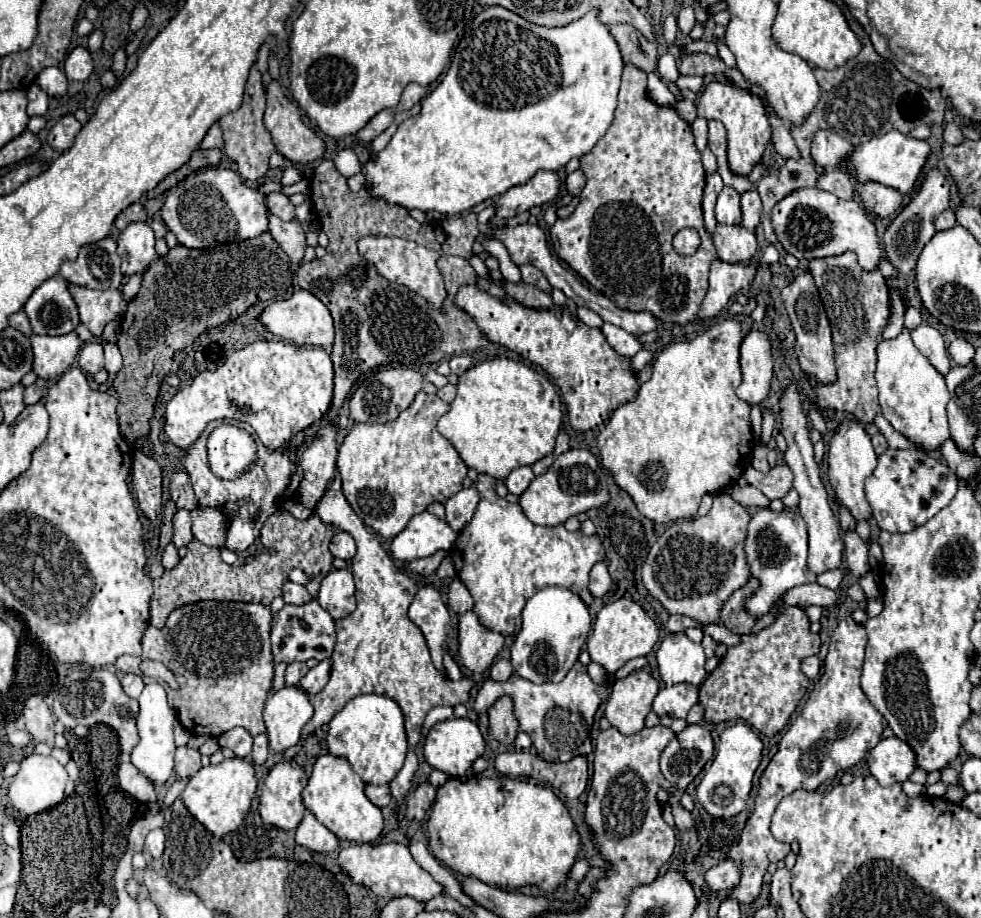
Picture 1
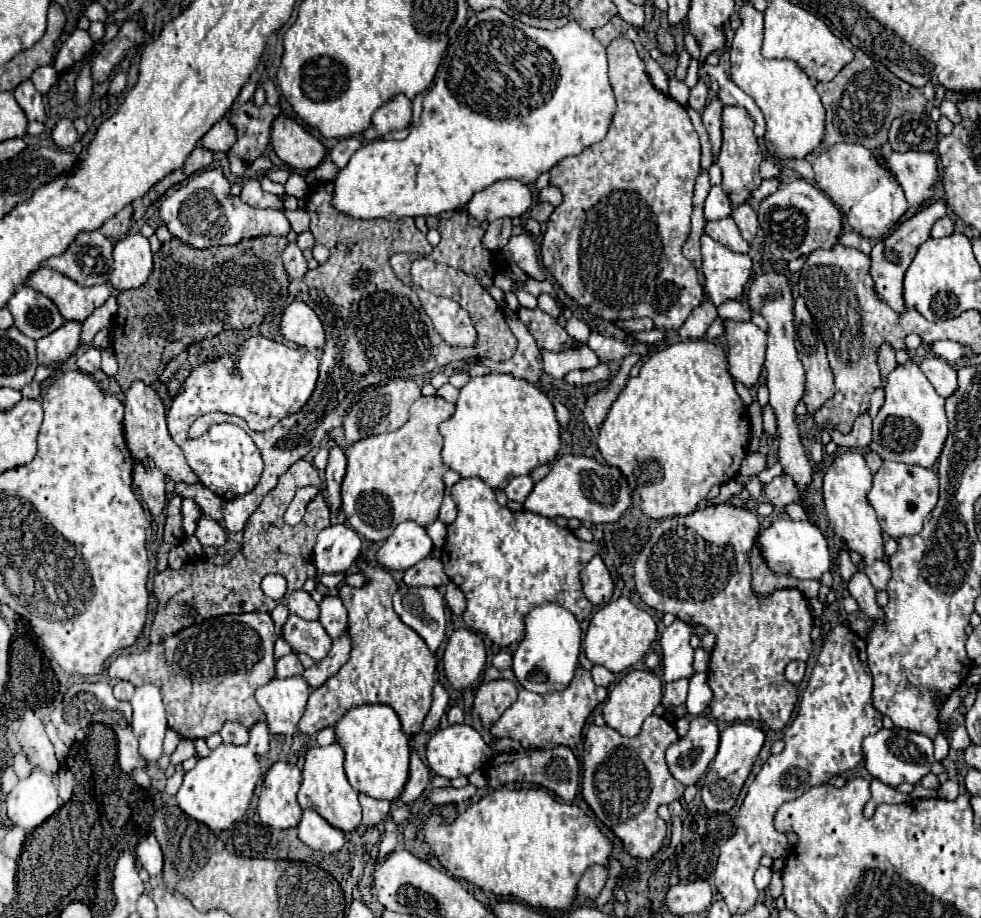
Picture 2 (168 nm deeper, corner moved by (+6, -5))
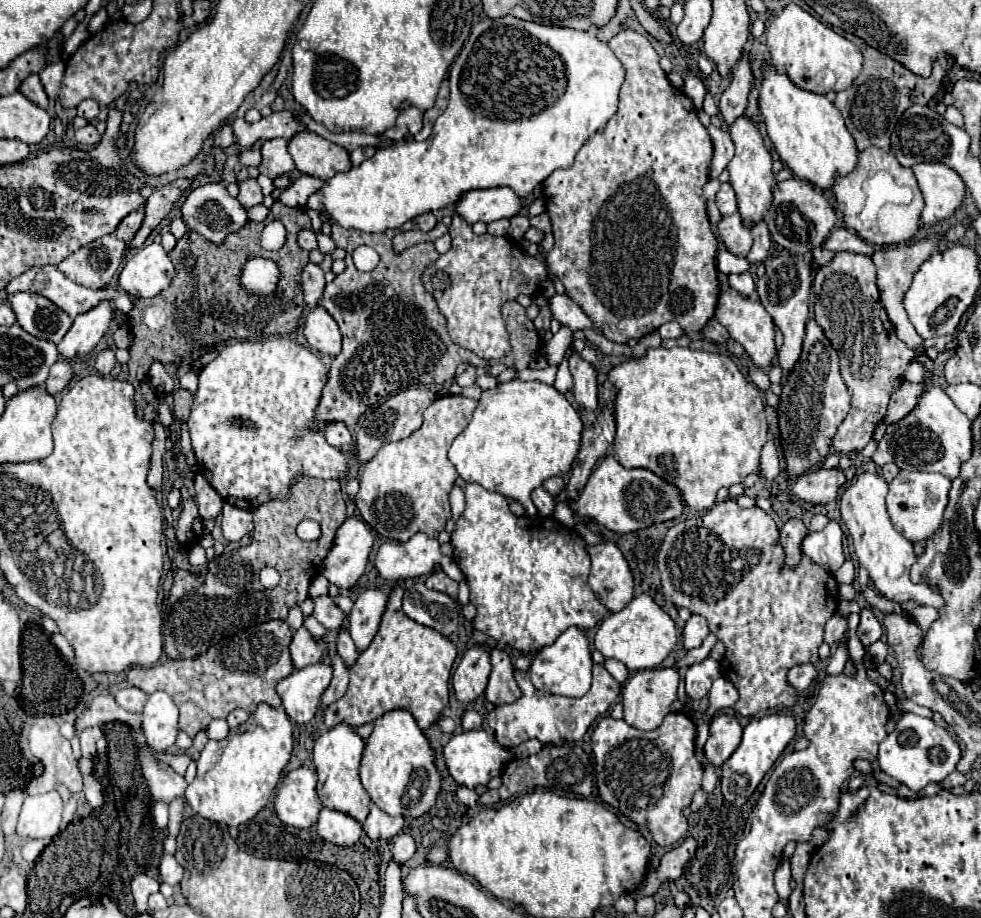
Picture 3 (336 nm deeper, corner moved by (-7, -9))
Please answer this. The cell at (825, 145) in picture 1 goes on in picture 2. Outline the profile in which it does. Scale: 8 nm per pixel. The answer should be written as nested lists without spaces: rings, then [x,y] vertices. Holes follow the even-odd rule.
[[[837,144],[829,150],[823,150],[813,160],[813,170],[817,186],[841,208],[845,222],[869,240],[889,236],[909,208],[903,188],[895,180],[893,172],[879,162],[873,150],[861,144]]]

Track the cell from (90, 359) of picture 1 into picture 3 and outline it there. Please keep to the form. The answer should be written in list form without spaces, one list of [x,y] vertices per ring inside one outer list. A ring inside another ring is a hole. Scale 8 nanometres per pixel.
[[[106,348],[106,350],[102,350],[102,352],[96,356],[96,364],[94,364],[94,368],[96,368],[102,376],[108,376],[108,374],[110,374],[110,370],[114,368],[114,364],[116,364],[114,350]]]

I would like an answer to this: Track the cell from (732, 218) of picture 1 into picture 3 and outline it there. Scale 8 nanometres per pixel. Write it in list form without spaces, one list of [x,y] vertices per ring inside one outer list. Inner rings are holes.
[[[722,184],[718,194],[716,194],[716,204],[722,216],[730,216],[734,212],[738,212],[738,202],[736,202],[736,194],[734,188],[730,184]]]

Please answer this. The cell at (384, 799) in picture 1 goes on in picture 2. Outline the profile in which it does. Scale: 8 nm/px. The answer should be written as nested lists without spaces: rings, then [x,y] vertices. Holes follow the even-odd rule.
[[[359,794],[359,802],[363,808],[363,826],[377,826],[381,824],[389,812],[391,812],[391,804],[385,800],[377,800],[377,798],[369,798],[365,794]]]

